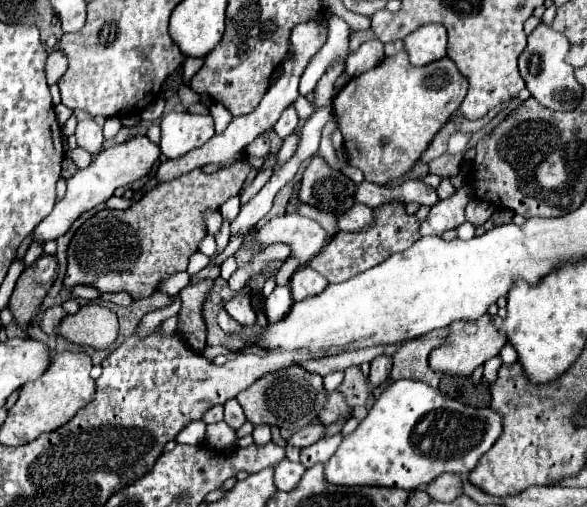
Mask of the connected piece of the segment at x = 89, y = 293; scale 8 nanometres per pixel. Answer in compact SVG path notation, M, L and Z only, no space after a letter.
M78 285L78 287L74 287L72 289L72 293L76 295L76 297L84 297L84 299L88 299L88 301L94 301L94 299L98 299L102 293L98 291L98 289L94 289L92 285Z

